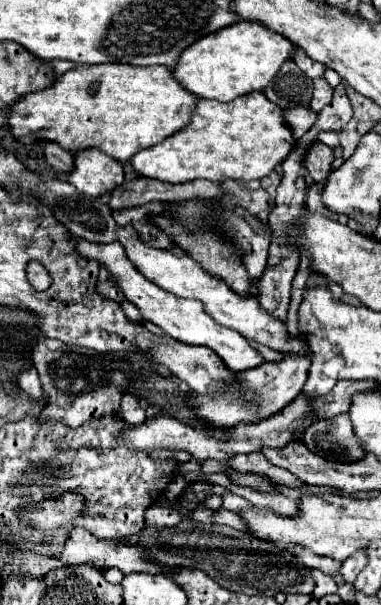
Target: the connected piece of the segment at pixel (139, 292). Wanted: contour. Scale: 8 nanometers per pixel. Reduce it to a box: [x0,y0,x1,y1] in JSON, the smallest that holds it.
[75,238,263,372]

